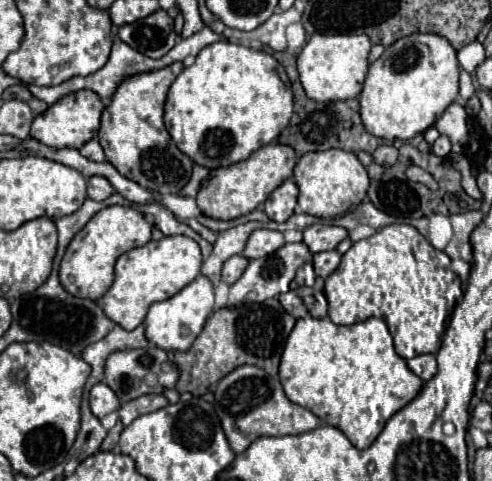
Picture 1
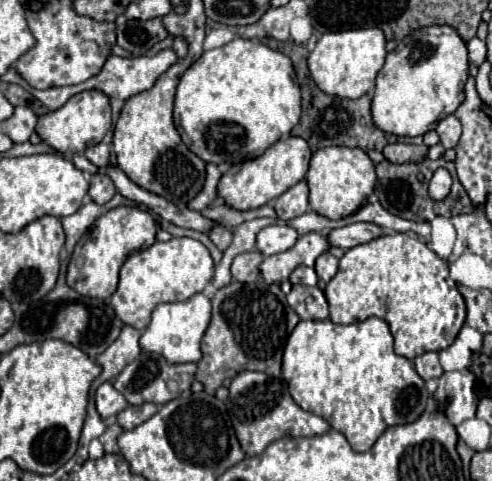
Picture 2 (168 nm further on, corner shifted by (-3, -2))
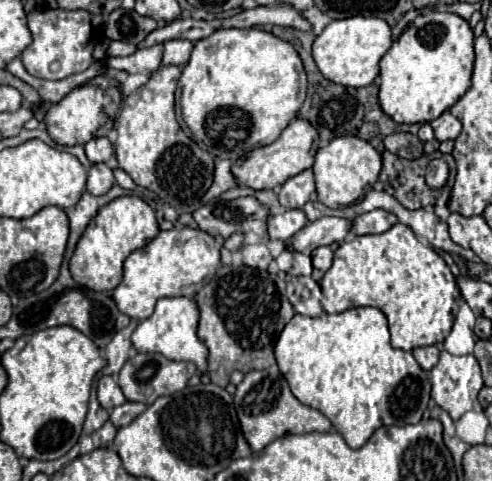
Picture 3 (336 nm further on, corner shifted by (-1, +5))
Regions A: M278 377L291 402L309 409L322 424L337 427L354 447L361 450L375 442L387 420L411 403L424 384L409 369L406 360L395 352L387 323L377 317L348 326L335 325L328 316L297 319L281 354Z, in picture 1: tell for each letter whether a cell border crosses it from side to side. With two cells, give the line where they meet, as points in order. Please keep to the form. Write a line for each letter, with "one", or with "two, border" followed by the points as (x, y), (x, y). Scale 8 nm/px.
A: one

